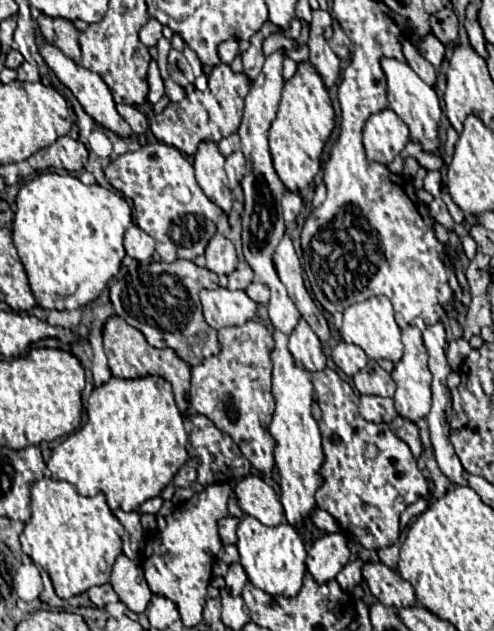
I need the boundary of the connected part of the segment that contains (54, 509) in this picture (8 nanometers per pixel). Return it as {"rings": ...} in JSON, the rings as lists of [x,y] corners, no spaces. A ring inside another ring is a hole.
{"rings":[[[43,477],[31,487],[31,511],[31,521],[21,533],[23,553],[49,573],[61,599],[71,599],[89,587],[109,583],[111,567],[123,553],[119,534],[123,534],[124,528],[107,507],[103,493],[83,497],[67,481]]]}

